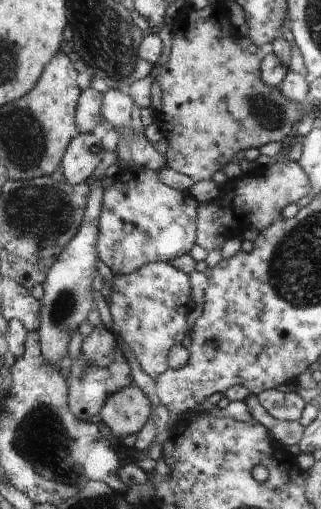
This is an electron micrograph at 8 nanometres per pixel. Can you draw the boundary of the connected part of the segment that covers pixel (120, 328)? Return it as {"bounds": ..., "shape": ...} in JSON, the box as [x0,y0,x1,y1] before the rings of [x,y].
{"bounds":[104,262,196,380],"shape":[[[154,262],[138,268],[138,272],[114,272],[114,278],[110,278],[110,288],[104,290],[104,298],[110,310],[110,330],[118,338],[120,346],[126,348],[132,360],[138,362],[138,368],[148,374],[150,378],[158,380],[168,370],[168,352],[170,348],[178,346],[178,342],[186,336],[186,316],[192,312],[192,306],[196,306],[190,300],[190,280],[186,274],[176,270],[170,264]]]}

